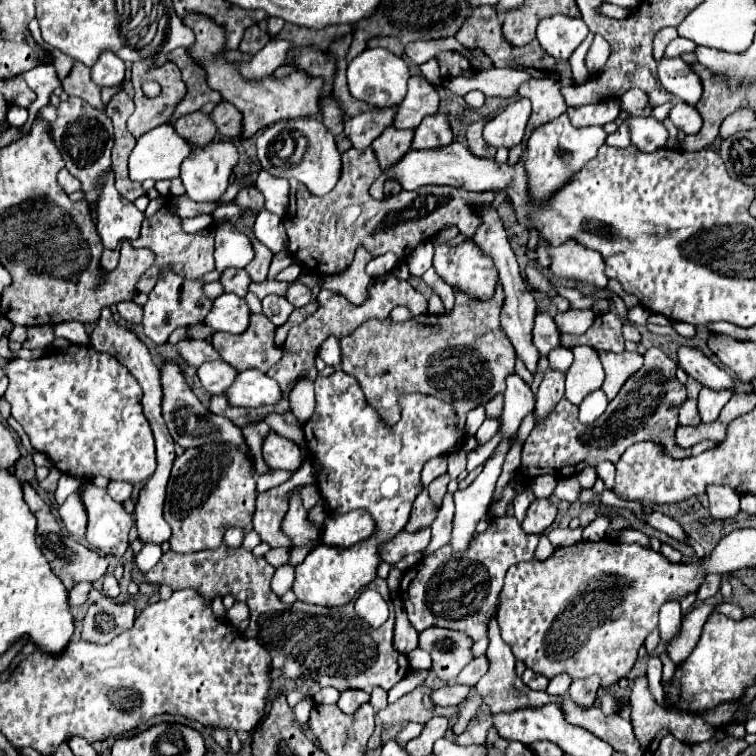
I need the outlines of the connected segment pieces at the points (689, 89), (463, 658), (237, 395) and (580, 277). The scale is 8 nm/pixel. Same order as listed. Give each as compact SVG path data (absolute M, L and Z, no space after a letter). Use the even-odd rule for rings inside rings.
M663 56L657 60L657 74L661 86L675 98L695 106L701 98L701 82L693 70L681 58Z
M427 628L419 632L419 648L431 654L431 670L443 682L453 682L457 674L463 670L463 666L467 666L473 660L471 646L471 638L463 632L443 628Z
M259 370L241 372L225 394L233 406L245 406L245 408L277 406L281 398L285 400L285 396L281 396L279 384L275 384L275 380L271 380L267 374Z
M567 240L561 246L545 244L549 258L551 258L551 274L565 280L577 280L577 282L589 282L599 288L607 286L605 278L605 264L603 256L595 250L583 248L575 240Z

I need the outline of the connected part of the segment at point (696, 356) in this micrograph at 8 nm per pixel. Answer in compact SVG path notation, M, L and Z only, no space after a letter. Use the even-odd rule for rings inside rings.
M679 346L677 348L677 360L679 366L695 380L701 384L713 388L713 390L723 390L723 388L733 388L733 380L727 372L717 368L701 350L691 348L691 346Z

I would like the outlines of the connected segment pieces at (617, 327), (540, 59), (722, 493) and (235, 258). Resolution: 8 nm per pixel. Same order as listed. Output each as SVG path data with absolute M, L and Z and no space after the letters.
M613 312L601 314L595 318L593 326L581 334L581 336L561 336L561 344L565 348L573 348L579 344L591 346L595 350L611 350L611 352L623 352L623 336L621 336L621 318Z
M491 6L471 8L471 16L467 16L467 20L463 22L463 28L459 28L459 32L455 34L455 40L461 42L465 48L481 48L485 54L491 56L491 60L497 68L527 70L533 78L543 78L543 76L551 76L555 80L569 80L571 78L569 62L555 60L553 56L547 56L547 52L543 52L543 48L537 40L533 40L531 44L527 44L523 48L513 48L509 42L505 42L505 38L501 34L501 16Z
M711 486L707 488L709 514L715 520L729 520L739 514L739 494L733 488Z
M231 222L215 228L215 270L245 268L253 260L253 248L245 234Z

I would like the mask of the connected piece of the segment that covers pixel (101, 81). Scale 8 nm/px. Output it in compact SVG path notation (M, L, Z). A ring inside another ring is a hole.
M103 52L91 68L91 78L99 86L119 86L125 78L125 62L113 52Z

